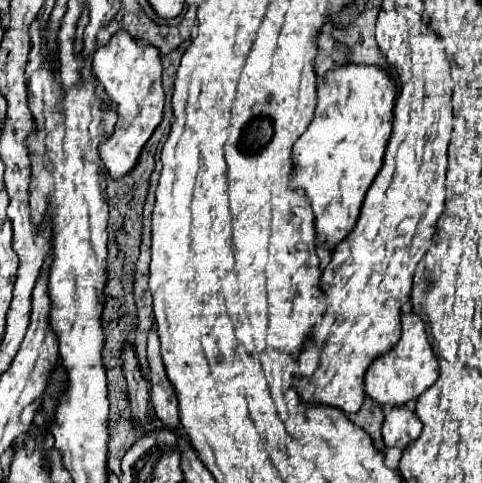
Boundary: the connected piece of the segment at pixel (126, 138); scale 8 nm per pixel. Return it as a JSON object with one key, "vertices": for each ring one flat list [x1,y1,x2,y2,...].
{"vertices":[[117,31,107,45,99,47,93,55,93,77,103,85,107,97,117,107,117,123,113,133,99,143,101,159,111,177,123,177,135,163,137,157,153,135,155,127,163,117,165,93,161,87,161,59,159,51,151,45,143,45,129,31]]}

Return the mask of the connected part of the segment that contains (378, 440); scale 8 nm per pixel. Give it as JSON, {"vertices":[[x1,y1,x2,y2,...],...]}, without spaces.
{"vertices":[[365,397,361,409,359,409,357,413,351,413,349,419,351,419,355,425,363,427,363,429,371,435,371,439,373,439,373,443,375,443,375,447,377,447,379,451,385,451,385,443,383,443,383,437,381,437,381,427,383,427,383,421,385,421,385,411,383,411,383,407,371,403,371,399]]}

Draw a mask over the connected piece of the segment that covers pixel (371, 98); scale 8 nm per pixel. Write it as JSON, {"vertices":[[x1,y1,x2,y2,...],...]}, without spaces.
{"vertices":[[343,65,343,67,337,67,333,71,329,71,325,75,325,83,317,87,317,107,315,107,315,115,307,127,307,131,295,141,293,145,293,165,295,165,295,171,291,175,291,181,289,181,289,187,295,189,295,191,303,191,305,197,309,199,311,203,311,209,315,213,315,231,319,237,323,237,323,247,325,249,335,249,351,231,353,227,357,225,357,219,361,215,361,205,363,205,363,197,367,193,367,189,371,187,371,183,375,181,377,173,381,171,383,167,383,157,385,157,385,149,387,149,387,143,391,139,391,133,393,133,393,105,395,105,395,95,397,95,397,89,395,89,395,83,393,79,389,77,387,71,379,69,379,67,373,67,373,65]]}

